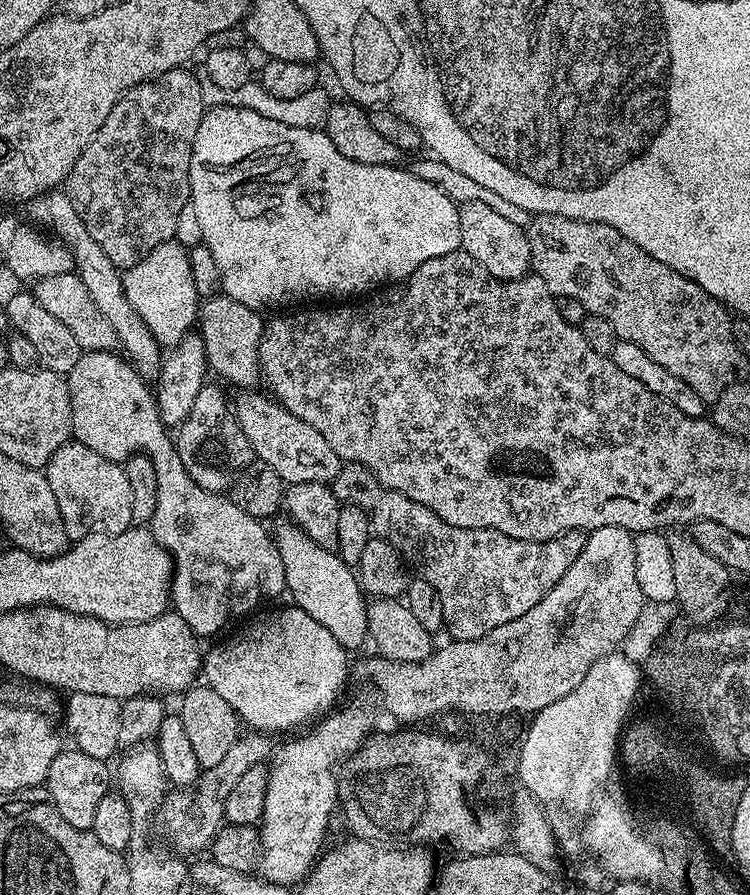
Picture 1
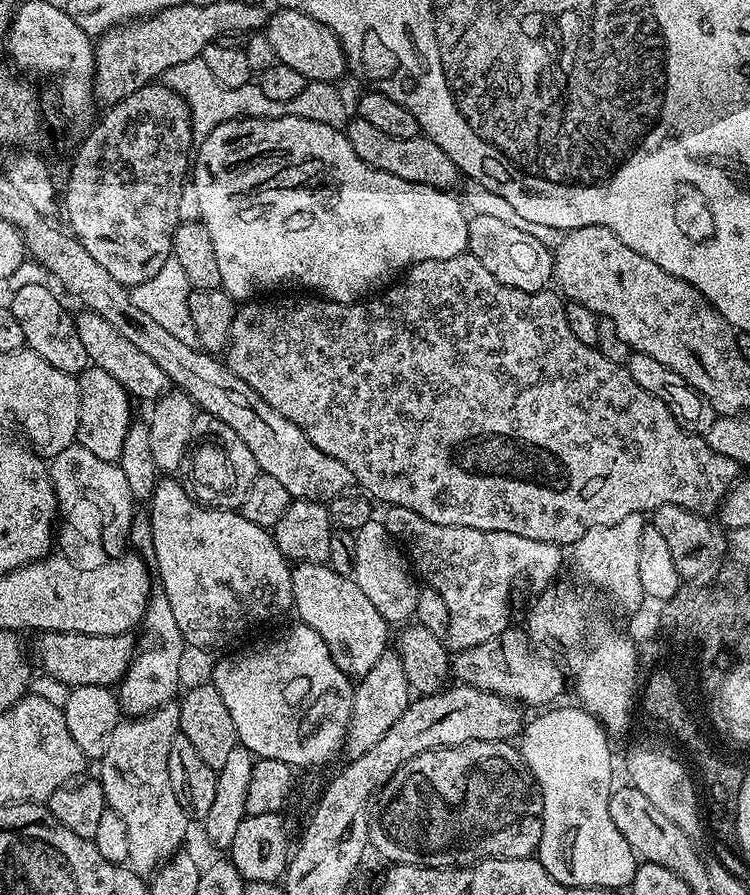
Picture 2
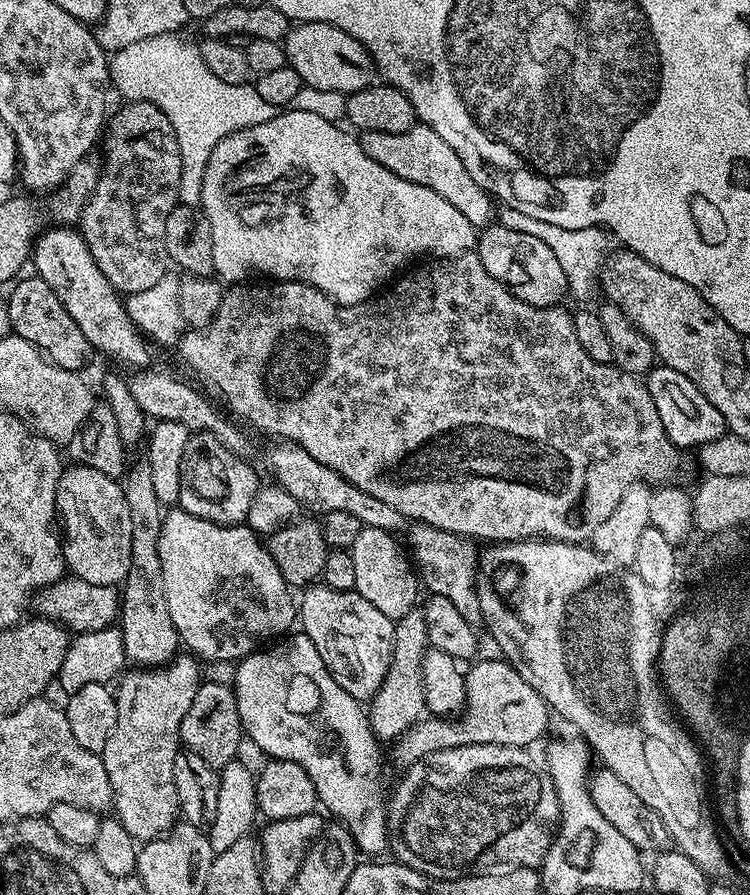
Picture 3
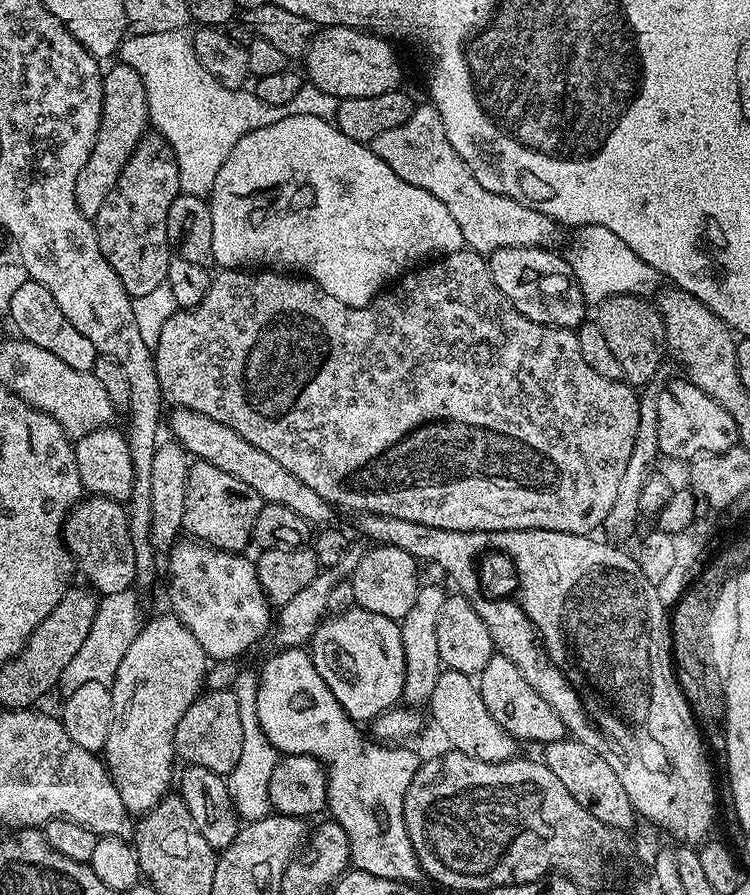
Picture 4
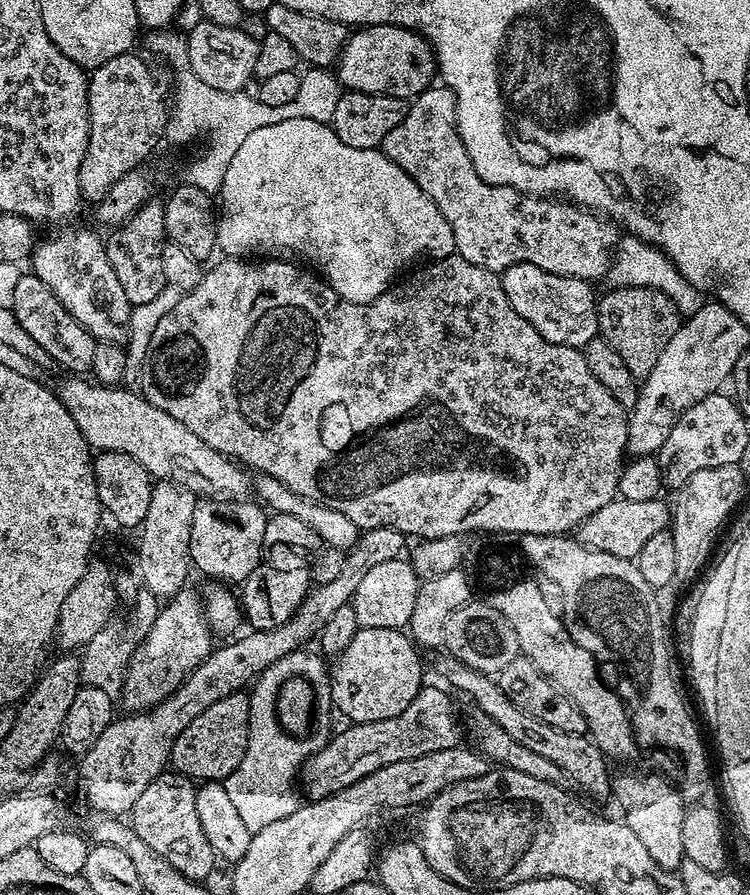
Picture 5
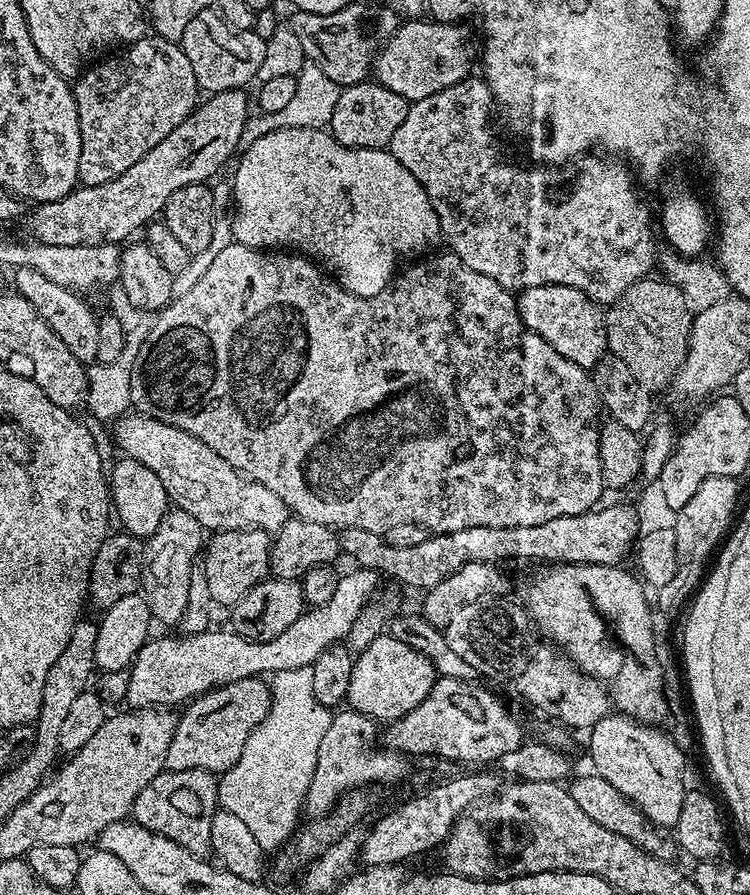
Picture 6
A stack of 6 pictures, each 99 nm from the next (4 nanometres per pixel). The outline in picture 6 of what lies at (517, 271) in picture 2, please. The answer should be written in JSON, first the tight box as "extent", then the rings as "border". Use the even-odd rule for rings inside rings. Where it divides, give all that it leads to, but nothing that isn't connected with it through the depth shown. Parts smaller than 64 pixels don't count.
{"extent":[516,286,608,369],"border":[[[534,286],[525,288],[519,293],[516,308],[520,311],[522,322],[534,334],[546,338],[562,358],[570,358],[574,366],[591,369],[608,352],[606,342],[606,326],[604,325],[605,309],[590,299],[582,290],[574,290],[574,286]]]}

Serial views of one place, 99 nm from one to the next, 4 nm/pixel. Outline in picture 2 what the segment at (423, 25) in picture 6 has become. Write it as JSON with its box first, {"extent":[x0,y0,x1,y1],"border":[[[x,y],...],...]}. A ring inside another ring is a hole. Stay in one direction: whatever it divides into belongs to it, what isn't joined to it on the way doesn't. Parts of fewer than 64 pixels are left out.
{"extent":[266,8,348,82],"border":[[[280,8],[276,12],[273,11],[268,17],[266,34],[270,38],[270,46],[274,46],[277,61],[290,66],[290,70],[298,70],[298,74],[302,74],[306,82],[310,80],[336,82],[348,68],[348,59],[344,57],[344,51],[334,30],[330,30],[330,26],[322,26],[322,22],[298,10]]]}

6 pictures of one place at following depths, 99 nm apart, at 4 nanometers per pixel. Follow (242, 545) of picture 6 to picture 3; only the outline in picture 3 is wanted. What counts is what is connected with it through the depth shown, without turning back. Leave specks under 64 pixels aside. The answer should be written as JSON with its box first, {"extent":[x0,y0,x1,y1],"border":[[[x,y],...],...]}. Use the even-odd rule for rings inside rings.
{"extent":[179,432,262,524],"border":[[[193,432],[188,437],[182,454],[182,482],[180,483],[179,507],[186,509],[203,520],[215,524],[242,524],[247,521],[250,502],[254,502],[254,494],[262,487],[262,480],[256,477],[256,472],[244,461],[243,455],[231,450],[212,432]]]}

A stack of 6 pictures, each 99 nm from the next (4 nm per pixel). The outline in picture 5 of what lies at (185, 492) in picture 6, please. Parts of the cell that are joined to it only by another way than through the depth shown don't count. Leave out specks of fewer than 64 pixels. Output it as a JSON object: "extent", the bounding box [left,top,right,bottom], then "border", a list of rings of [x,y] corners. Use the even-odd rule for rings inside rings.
{"extent":[58,378,250,498],"border":[[[68,378],[61,388],[58,388],[60,401],[66,406],[70,418],[78,422],[78,430],[86,438],[88,447],[100,452],[117,452],[130,454],[134,462],[142,462],[148,475],[160,482],[177,484],[185,488],[197,498],[244,498],[250,492],[250,480],[247,480],[245,469],[239,463],[233,462],[220,452],[215,452],[198,434],[186,430],[178,418],[170,418],[166,410],[158,410],[158,406],[150,406],[146,398],[139,391],[127,392],[124,386],[107,386],[93,382],[88,378]]]}

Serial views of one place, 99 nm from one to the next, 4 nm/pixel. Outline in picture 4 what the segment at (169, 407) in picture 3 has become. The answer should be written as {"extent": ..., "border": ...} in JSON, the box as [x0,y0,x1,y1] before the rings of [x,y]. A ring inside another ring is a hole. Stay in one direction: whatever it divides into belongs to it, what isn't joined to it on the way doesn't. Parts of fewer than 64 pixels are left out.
{"extent":[166,407,333,526],"border":[[[173,407],[172,413],[167,413],[166,424],[172,427],[171,439],[179,444],[189,457],[196,460],[210,462],[210,466],[218,466],[218,470],[226,470],[226,474],[234,474],[246,486],[250,486],[258,495],[261,501],[269,504],[285,504],[294,514],[298,514],[302,519],[308,521],[309,525],[328,526],[333,523],[333,505],[324,501],[321,496],[314,494],[306,482],[298,482],[286,466],[281,466],[275,458],[270,458],[263,450],[258,450],[258,446],[250,446],[242,434],[230,430],[230,426],[222,426],[214,422],[214,418],[206,418],[204,414],[198,414],[189,408]]]}

